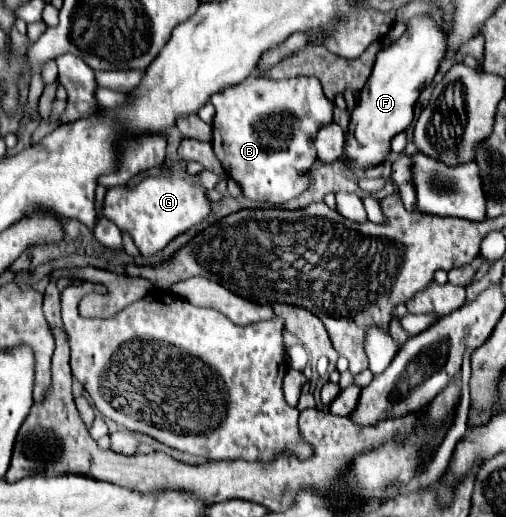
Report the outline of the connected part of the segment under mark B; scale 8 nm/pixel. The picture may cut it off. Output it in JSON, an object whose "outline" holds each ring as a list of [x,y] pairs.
{"outline":[[[296,76],[296,78],[282,78],[282,80],[270,80],[270,78],[248,78],[244,82],[240,82],[236,88],[228,88],[228,92],[220,92],[216,96],[212,96],[210,100],[216,108],[216,116],[214,116],[214,154],[216,158],[222,162],[226,174],[242,188],[242,194],[250,200],[258,200],[258,202],[270,202],[270,204],[284,204],[286,200],[296,198],[300,192],[304,192],[308,188],[308,176],[306,172],[310,170],[312,162],[316,160],[316,146],[314,146],[314,138],[318,134],[320,128],[328,126],[330,122],[334,122],[334,102],[324,94],[322,84],[316,76]]]}

